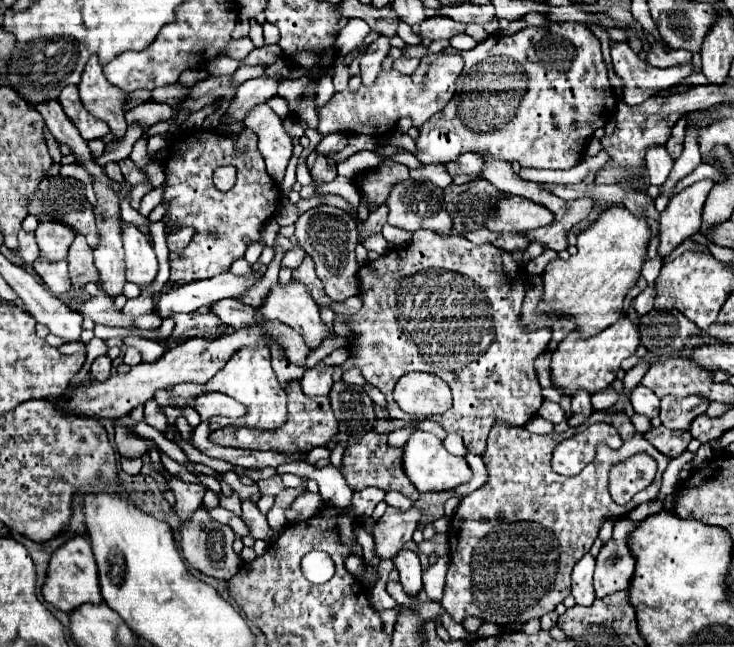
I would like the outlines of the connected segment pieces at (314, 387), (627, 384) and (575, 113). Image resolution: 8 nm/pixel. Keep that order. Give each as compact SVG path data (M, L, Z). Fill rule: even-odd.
M317 362L313 368L307 368L301 378L301 390L307 396L329 394L331 386L333 386L333 370L335 370L335 366L329 366L323 362Z
M641 360L637 366L633 366L631 370L627 370L627 374L623 378L623 388L625 390L633 390L635 386L639 386L641 378L645 376L647 370L649 370L649 362L645 362L645 360Z
M549 22L541 28L527 26L513 36L493 34L479 42L469 52L457 52L451 46L443 54L459 54L465 60L465 68L459 78L459 92L523 92L525 100L515 108L461 108L457 102L449 102L441 112L433 114L421 128L417 138L417 160L423 164L453 162L463 152L495 154L505 162L519 162L523 168L545 170L569 170L585 156L585 146L597 128L603 128L613 120L615 98L611 98L609 78L601 44L597 36L581 22ZM503 60L515 62L515 70L503 70Z

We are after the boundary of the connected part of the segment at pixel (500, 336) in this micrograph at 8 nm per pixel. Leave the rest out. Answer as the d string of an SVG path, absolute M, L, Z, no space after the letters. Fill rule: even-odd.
M417 230L407 246L393 248L359 268L357 296L363 306L357 314L347 316L345 324L351 330L349 340L353 354L341 364L341 370L361 370L363 378L385 394L389 416L401 420L411 420L411 416L405 414L391 396L397 380L411 370L431 372L443 378L453 392L453 406L447 412L433 416L435 422L441 424L445 432L459 434L473 454L483 454L493 422L525 426L543 402L533 362L547 350L553 332L551 328L529 332L521 326L525 286L527 272L521 266L517 268L511 252L493 244L473 244L459 234L439 236L429 230Z

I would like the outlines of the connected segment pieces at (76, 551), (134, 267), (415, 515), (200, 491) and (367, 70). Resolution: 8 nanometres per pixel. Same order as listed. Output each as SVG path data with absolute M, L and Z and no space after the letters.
M83 536L71 538L51 556L49 570L47 570L47 582L43 586L43 598L67 614L71 614L71 610L77 610L81 604L103 604L101 592L99 592L97 564L93 558L91 542L87 538Z
M125 224L121 238L125 248L127 280L139 286L153 282L157 276L157 258L147 236L135 224Z
M389 506L373 530L377 556L393 558L405 546L405 542L411 540L421 516L421 508L411 506L409 510L395 510L393 506Z
M171 476L167 480L167 486L169 490L175 494L175 500L177 500L177 514L181 518L189 518L199 506L201 506L201 500L207 492L207 488L203 484L191 484L191 482L185 482L181 480L179 476Z
M379 36L379 40L375 40L367 48L365 56L361 58L361 72L363 72L363 84L365 86L369 86L373 82L373 78L379 74L381 62L389 54L389 50L391 50L391 42L387 36Z

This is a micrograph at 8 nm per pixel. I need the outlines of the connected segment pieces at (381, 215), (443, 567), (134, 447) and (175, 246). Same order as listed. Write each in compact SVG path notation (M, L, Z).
M381 204L381 206L377 206L377 208L369 214L367 222L363 224L363 232L359 234L359 242L363 240L363 236L371 236L371 234L379 234L379 232L381 232L383 224L387 222L387 212L389 212L389 208L387 208L385 204Z
M447 556L447 560L437 560L435 564L429 564L423 570L423 588L427 592L427 598L433 602L441 602L441 598L443 598L447 568L449 568L449 556Z
M115 424L115 442L121 458L141 458L147 452L147 440L135 436L129 426Z
M181 228L179 232L167 232L167 246L171 252L181 252L189 242L191 242L191 236L193 236L193 228Z

